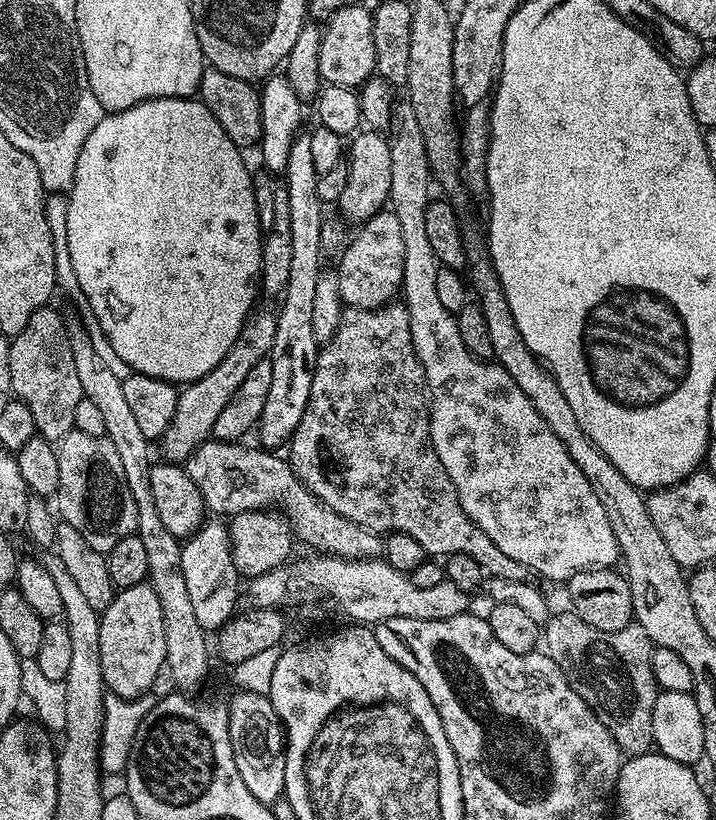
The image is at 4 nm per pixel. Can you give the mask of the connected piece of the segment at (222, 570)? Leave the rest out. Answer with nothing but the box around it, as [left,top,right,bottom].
[182,522,240,632]

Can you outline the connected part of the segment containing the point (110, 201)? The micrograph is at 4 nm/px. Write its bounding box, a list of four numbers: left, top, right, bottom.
[66,98,264,386]

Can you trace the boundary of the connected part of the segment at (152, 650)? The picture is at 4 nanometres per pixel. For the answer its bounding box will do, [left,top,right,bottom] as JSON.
[98,584,166,699]

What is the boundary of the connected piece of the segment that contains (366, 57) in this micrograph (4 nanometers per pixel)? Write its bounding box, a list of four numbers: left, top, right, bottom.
[318,2,376,90]

